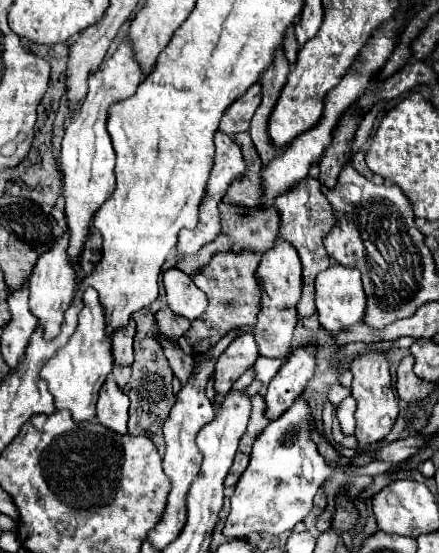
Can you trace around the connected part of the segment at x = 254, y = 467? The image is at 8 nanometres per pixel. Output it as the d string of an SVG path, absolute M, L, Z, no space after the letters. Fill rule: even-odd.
M299 397L293 407L289 407L279 419L271 421L265 431L261 431L261 435L257 435L249 467L241 475L239 483L235 485L235 493L231 495L231 511L221 531L225 537L247 537L249 533L257 531L281 535L309 515L317 489L335 473L375 477L393 467L391 463L379 461L355 463L353 467L329 467L325 459L317 453L315 443L311 441L309 417L311 407L303 397Z

